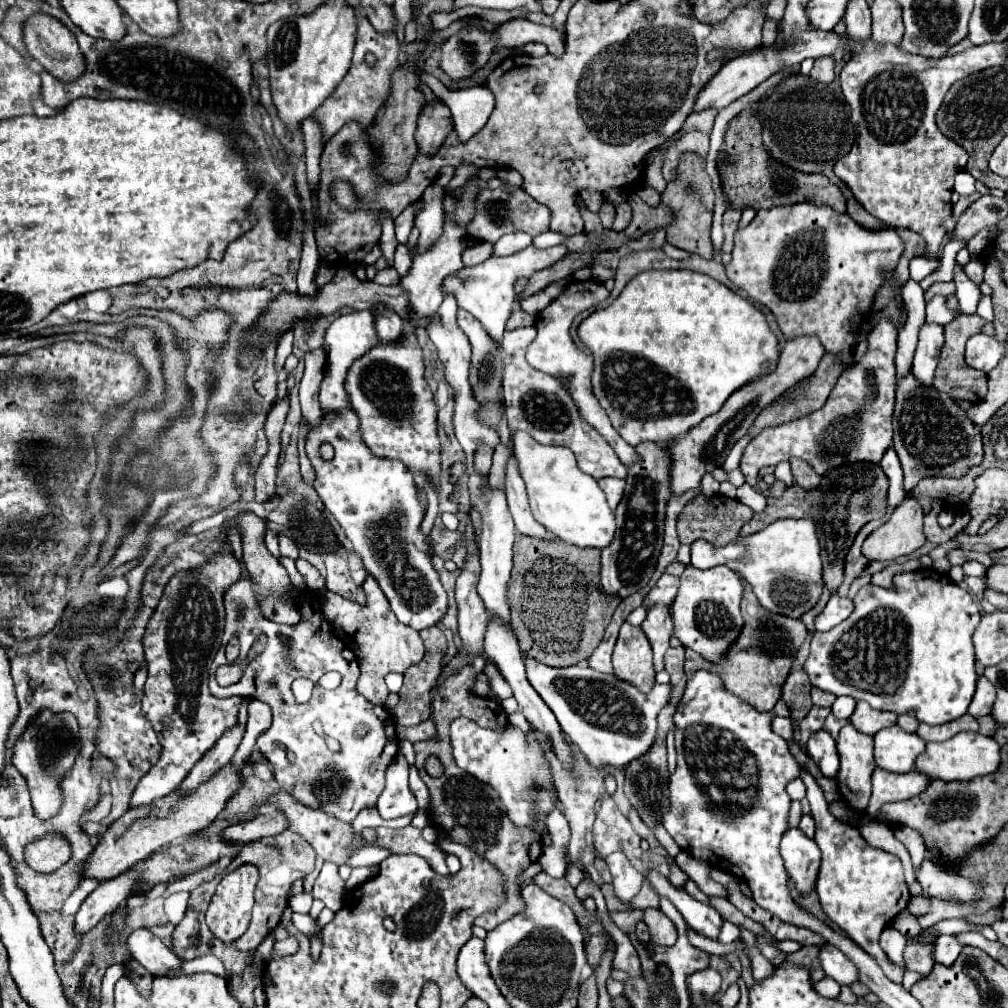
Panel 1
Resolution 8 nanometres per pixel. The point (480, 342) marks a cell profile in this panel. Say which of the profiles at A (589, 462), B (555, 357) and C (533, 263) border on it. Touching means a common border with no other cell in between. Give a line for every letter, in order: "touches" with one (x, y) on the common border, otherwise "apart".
A: touches (501, 387)
B: apart
C: touches (481, 324)

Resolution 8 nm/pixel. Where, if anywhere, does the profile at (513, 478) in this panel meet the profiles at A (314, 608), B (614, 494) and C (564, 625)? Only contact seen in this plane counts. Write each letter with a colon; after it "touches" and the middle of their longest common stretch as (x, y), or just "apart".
A: apart
B: apart
C: touches (535, 537)

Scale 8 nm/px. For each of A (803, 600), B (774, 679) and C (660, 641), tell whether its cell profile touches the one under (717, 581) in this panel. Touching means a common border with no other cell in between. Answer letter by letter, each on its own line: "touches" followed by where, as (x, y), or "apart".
A: touches (713, 567)
B: touches (737, 633)
C: touches (671, 619)

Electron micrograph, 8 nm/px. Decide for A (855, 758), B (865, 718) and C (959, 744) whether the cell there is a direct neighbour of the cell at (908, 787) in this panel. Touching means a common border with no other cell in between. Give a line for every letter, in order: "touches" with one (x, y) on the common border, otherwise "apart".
A: touches (871, 787)
B: apart
C: touches (921, 773)

